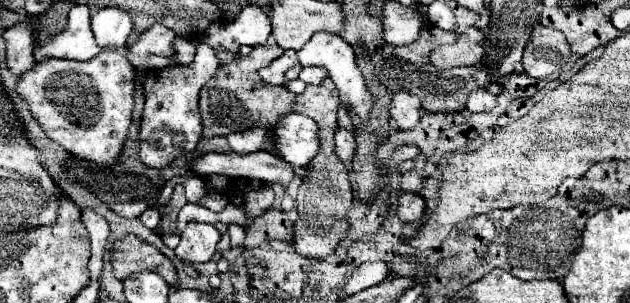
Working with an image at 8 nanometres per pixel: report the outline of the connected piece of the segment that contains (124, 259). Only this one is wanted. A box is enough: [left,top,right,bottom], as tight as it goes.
[111,234,177,286]

